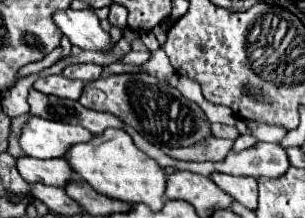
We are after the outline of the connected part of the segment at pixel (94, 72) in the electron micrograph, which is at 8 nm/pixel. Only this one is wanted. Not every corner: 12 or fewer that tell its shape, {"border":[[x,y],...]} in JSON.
{"border":[[72,64],[62,70],[66,78],[90,82],[102,76],[98,64]]}

